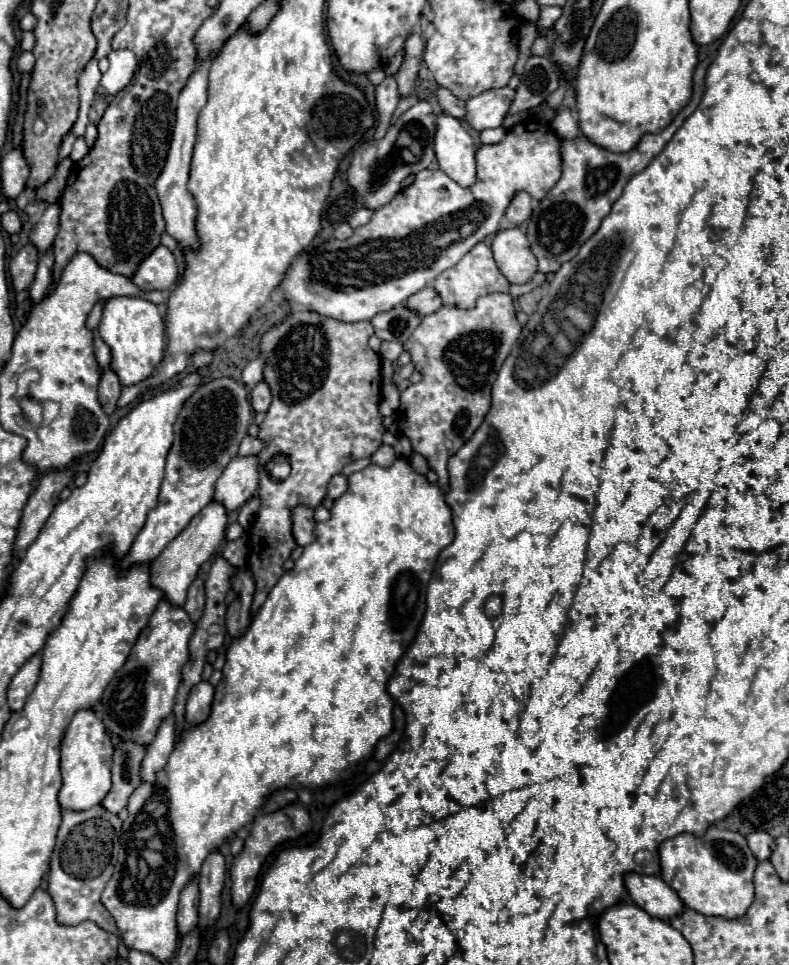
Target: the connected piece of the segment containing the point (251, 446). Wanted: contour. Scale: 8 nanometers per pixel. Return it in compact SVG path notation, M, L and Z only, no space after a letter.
M243 438L239 444L239 456L255 456L263 448L263 442L259 438Z

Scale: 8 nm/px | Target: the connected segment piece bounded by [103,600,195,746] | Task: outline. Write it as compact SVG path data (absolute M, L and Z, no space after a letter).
M165 600L159 602L147 628L143 628L131 648L131 656L103 692L103 724L109 734L119 740L139 740L139 744L147 746L153 742L161 722L173 712L181 668L189 658L187 644L193 630L195 626L183 608L173 608Z

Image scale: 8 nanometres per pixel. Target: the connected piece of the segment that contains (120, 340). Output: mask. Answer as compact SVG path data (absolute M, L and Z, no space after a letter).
M113 296L103 306L103 316L99 322L99 336L111 348L113 362L111 368L117 372L123 386L137 384L153 374L157 364L163 358L165 350L165 320L159 314L159 308L135 296Z

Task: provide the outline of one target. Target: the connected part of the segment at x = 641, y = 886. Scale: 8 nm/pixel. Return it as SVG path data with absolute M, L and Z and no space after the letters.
M627 874L625 888L631 900L655 918L671 920L679 916L679 912L683 912L685 908L679 900L679 894L661 876Z

